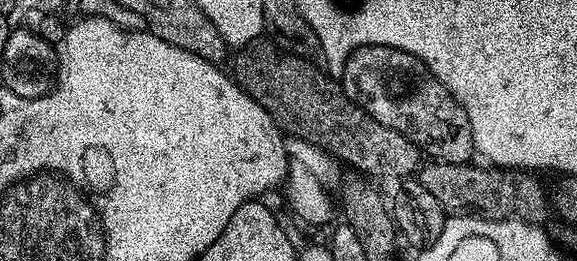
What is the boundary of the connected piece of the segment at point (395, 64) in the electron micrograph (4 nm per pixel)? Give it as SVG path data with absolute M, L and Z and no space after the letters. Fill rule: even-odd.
M367 45L361 49L355 49L344 64L342 84L345 95L357 107L365 109L379 123L384 123L410 138L429 158L449 161L455 165L466 165L473 160L476 144L464 106L452 98L449 89L414 55L389 45Z

